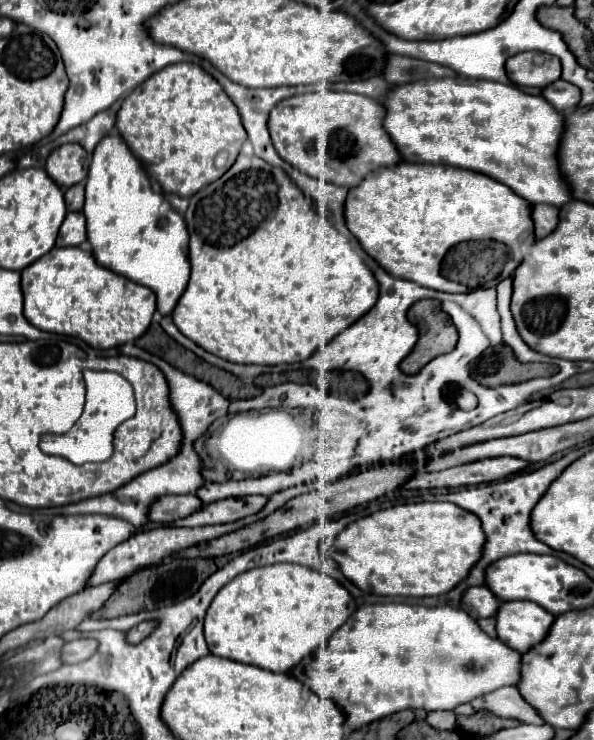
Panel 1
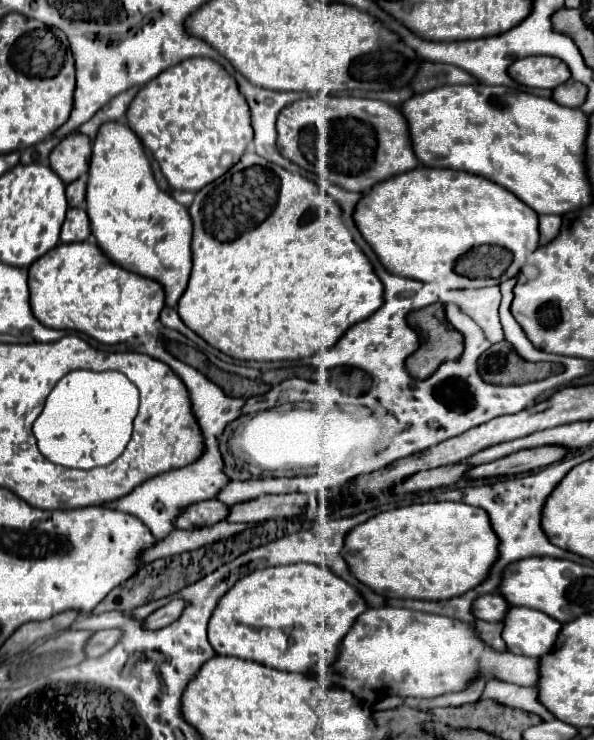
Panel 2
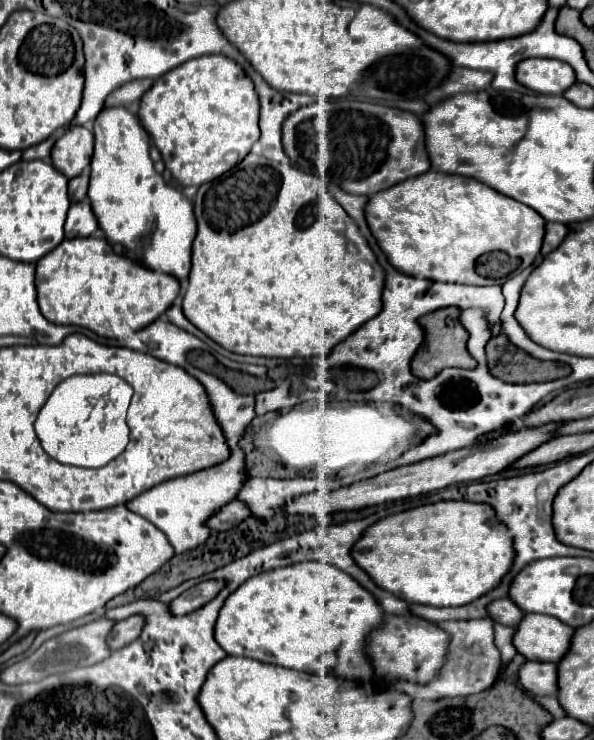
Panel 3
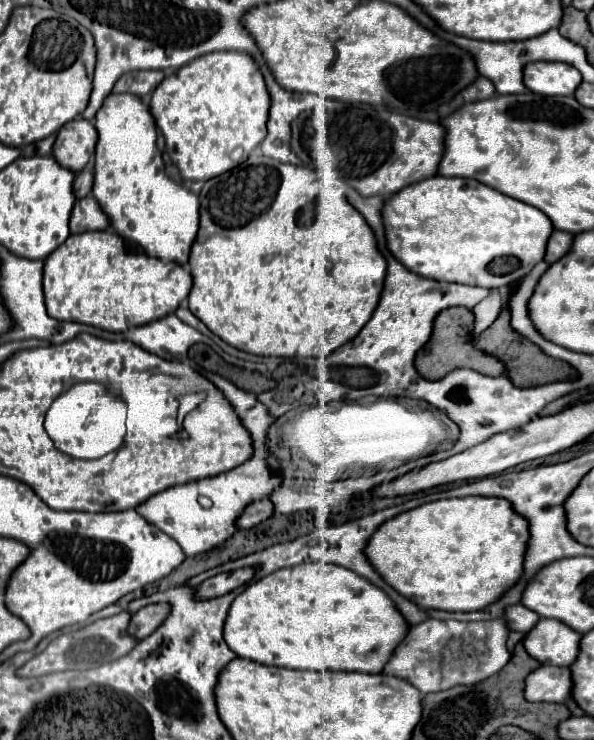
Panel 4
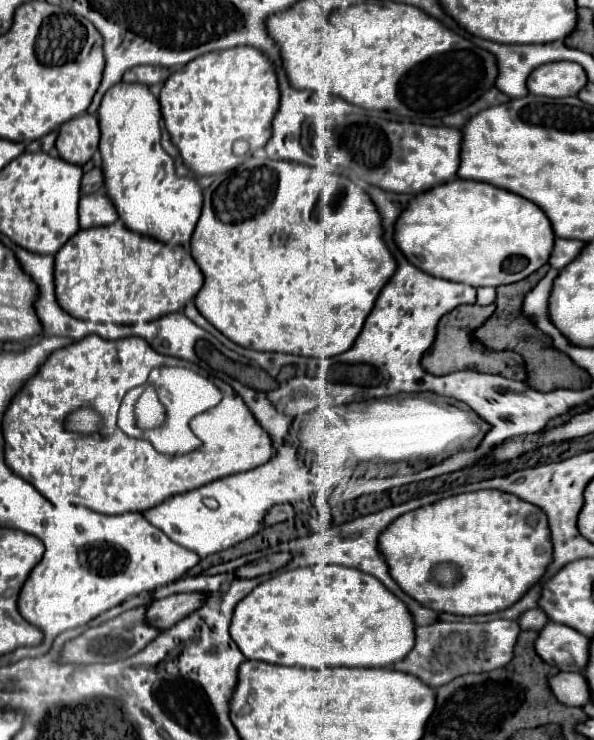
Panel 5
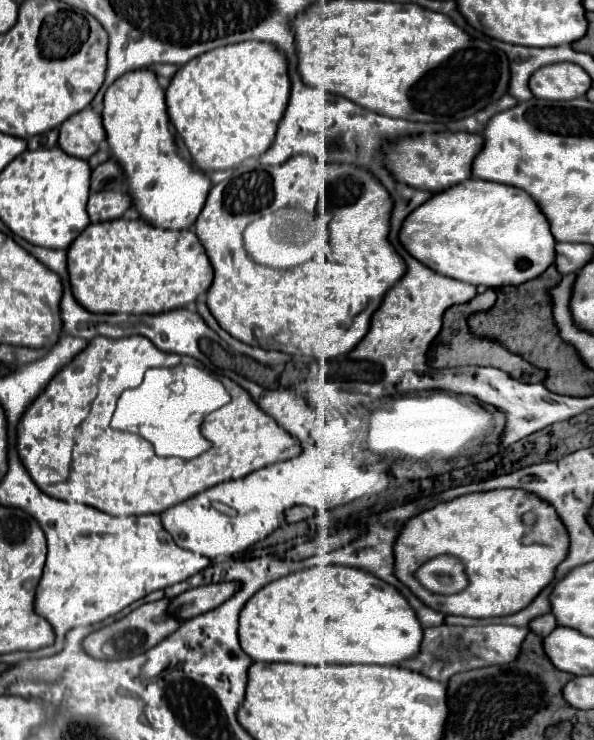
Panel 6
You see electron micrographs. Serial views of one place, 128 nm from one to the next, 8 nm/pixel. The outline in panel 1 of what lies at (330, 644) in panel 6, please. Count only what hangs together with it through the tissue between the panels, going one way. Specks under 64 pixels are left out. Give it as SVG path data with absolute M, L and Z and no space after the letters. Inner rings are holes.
M300 564L262 566L236 576L216 594L206 612L204 636L210 652L216 656L252 664L270 672L290 672L304 656L316 652L316 648L320 648L354 610L356 604L348 590L322 572L304 568Z

